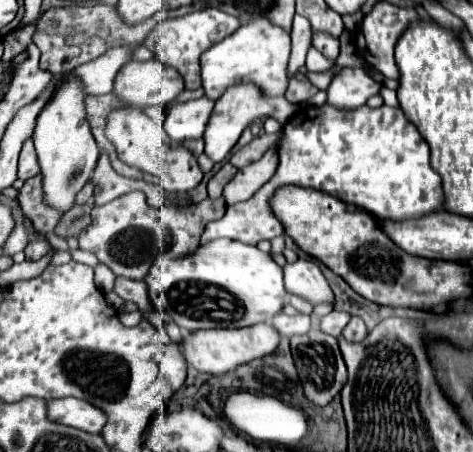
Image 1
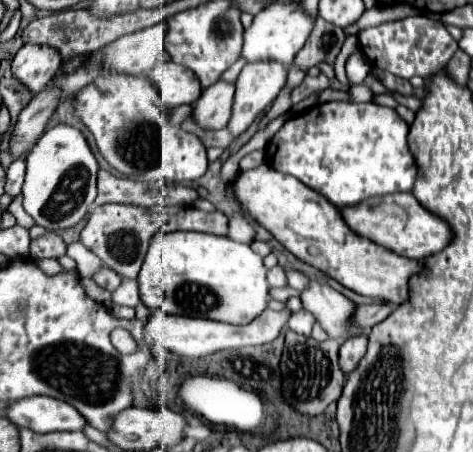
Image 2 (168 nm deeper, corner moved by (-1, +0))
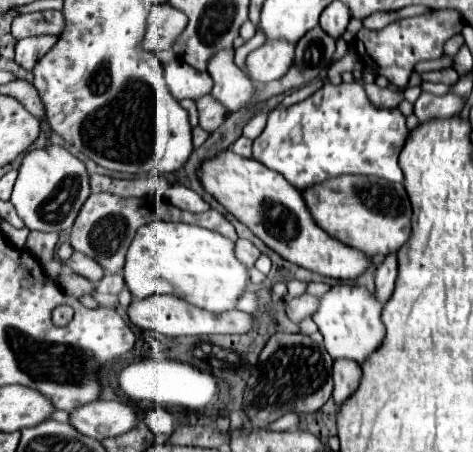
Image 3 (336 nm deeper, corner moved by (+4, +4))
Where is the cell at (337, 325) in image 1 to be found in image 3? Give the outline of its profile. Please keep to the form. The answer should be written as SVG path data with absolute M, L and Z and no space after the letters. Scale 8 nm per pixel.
M388 255L376 269L376 293L374 293L374 297L378 299L378 303L384 305L392 297L396 273L398 273L396 255Z

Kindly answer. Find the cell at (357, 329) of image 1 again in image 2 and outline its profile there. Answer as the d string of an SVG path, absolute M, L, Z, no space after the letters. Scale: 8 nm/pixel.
M367 335L353 337L339 347L339 365L345 377L351 371L355 371L355 365L359 365L359 359L365 355L365 351L367 351Z

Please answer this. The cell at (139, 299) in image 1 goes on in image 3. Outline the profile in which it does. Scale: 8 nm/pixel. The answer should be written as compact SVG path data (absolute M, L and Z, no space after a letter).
M74 251L74 255L64 265L70 267L70 271L86 277L92 283L98 283L104 277L104 269L94 259L90 259L90 257L86 257L86 255L78 253L78 251Z

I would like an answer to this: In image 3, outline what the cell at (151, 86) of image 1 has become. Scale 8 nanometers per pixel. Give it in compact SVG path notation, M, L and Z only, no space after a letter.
M174 59L164 63L164 79L174 99L198 99L210 93L210 75L194 71L194 67Z

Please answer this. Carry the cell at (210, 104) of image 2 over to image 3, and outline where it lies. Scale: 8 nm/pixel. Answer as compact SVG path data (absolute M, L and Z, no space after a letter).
M222 51L222 55L210 59L208 73L214 81L210 97L220 101L228 113L248 107L254 99L256 89L244 71L234 65L234 51Z

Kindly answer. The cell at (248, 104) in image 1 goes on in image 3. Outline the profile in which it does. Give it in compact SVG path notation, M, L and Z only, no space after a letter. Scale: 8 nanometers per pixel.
M264 43L252 51L246 59L246 75L258 83L270 83L280 79L294 59L292 43Z

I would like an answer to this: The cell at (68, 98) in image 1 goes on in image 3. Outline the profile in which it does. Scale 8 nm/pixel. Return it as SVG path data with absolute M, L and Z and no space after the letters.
M48 143L44 149L34 149L24 155L10 201L28 229L60 233L74 225L74 219L88 199L88 179L90 175L86 171L86 165L76 155L60 145Z

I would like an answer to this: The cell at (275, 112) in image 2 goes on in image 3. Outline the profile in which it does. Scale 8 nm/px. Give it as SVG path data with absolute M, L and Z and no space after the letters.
M258 111L258 113L246 123L242 135L244 135L244 137L250 137L250 139L256 139L256 137L264 131L266 121L268 121L268 113L266 113L266 111Z

